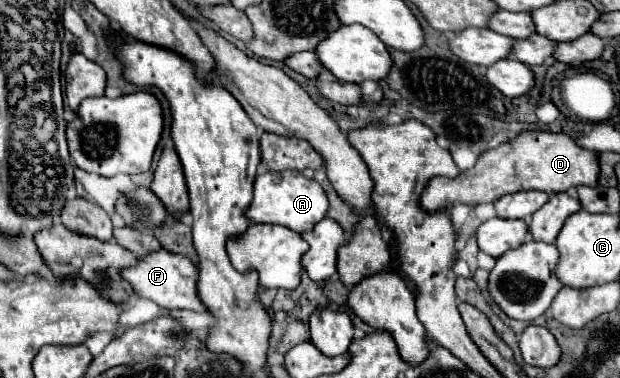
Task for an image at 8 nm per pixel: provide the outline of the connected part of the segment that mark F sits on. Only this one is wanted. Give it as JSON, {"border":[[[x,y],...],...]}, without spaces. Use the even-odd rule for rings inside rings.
{"border":[[[158,249],[156,253],[146,253],[142,259],[138,259],[134,267],[122,269],[120,275],[124,277],[124,281],[130,283],[138,297],[146,297],[164,309],[192,309],[198,313],[206,313],[204,305],[196,295],[196,273],[198,269],[190,263],[190,259],[180,257],[176,253],[168,253],[166,249]]]}

